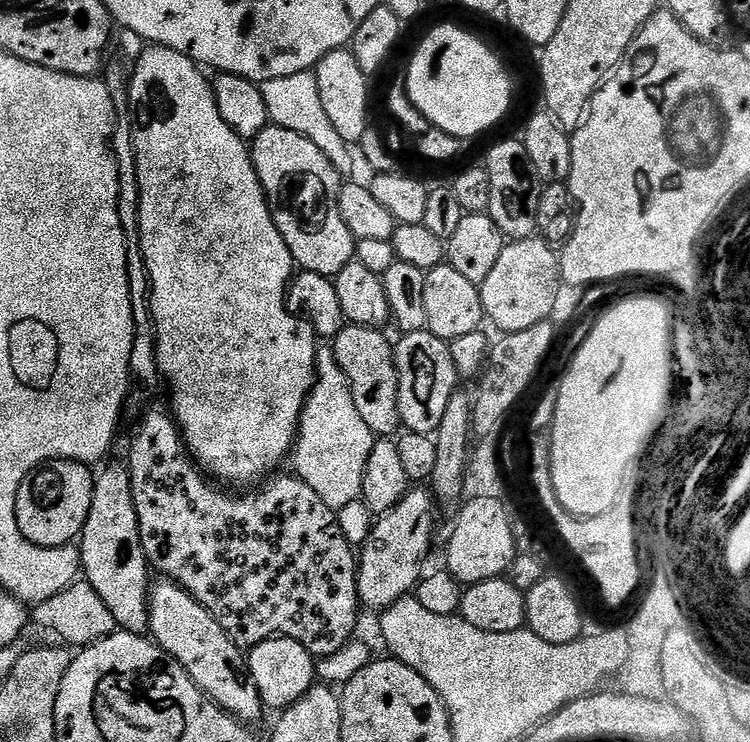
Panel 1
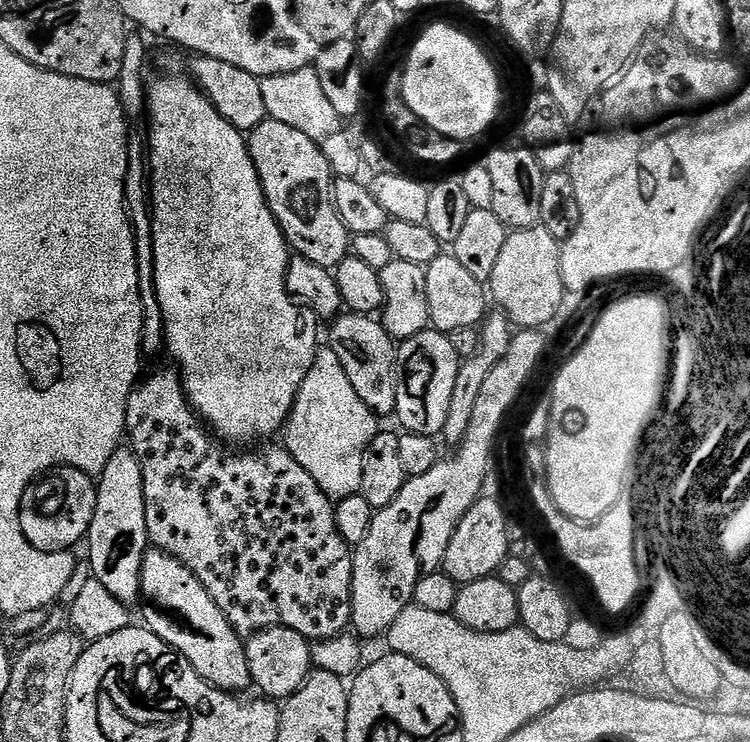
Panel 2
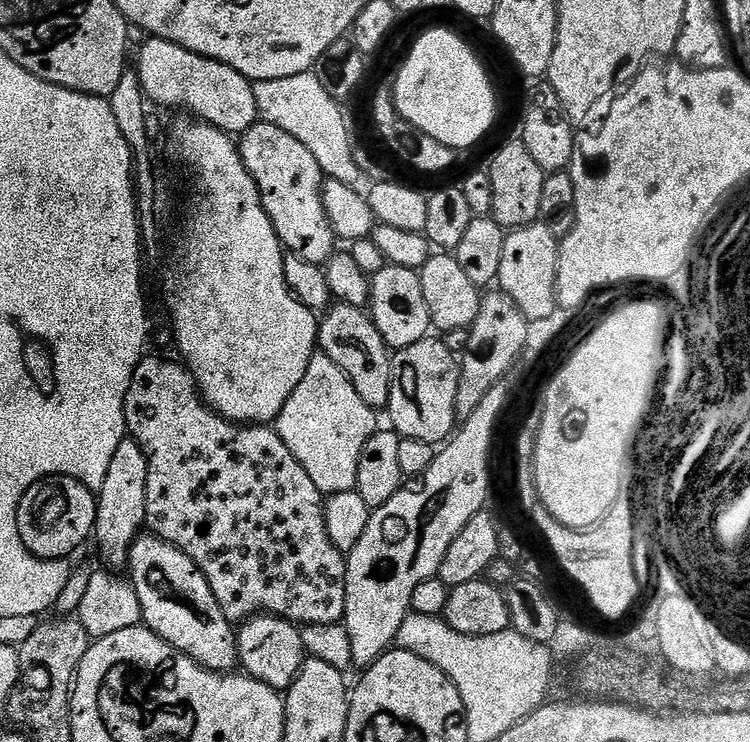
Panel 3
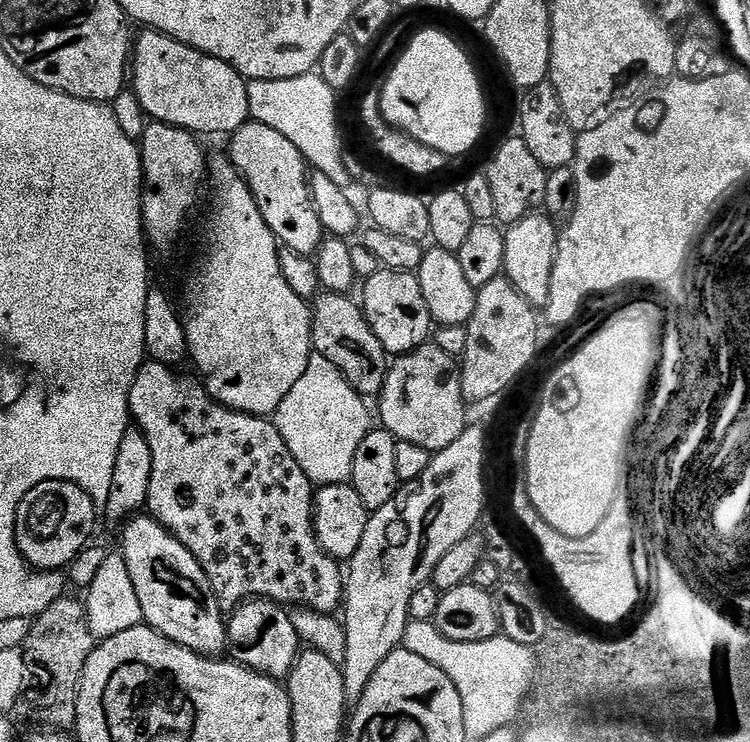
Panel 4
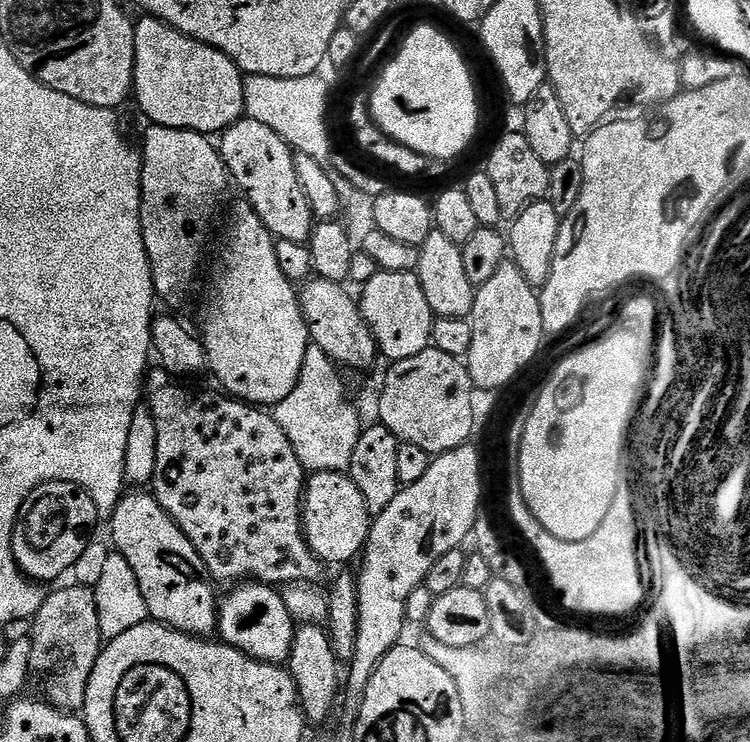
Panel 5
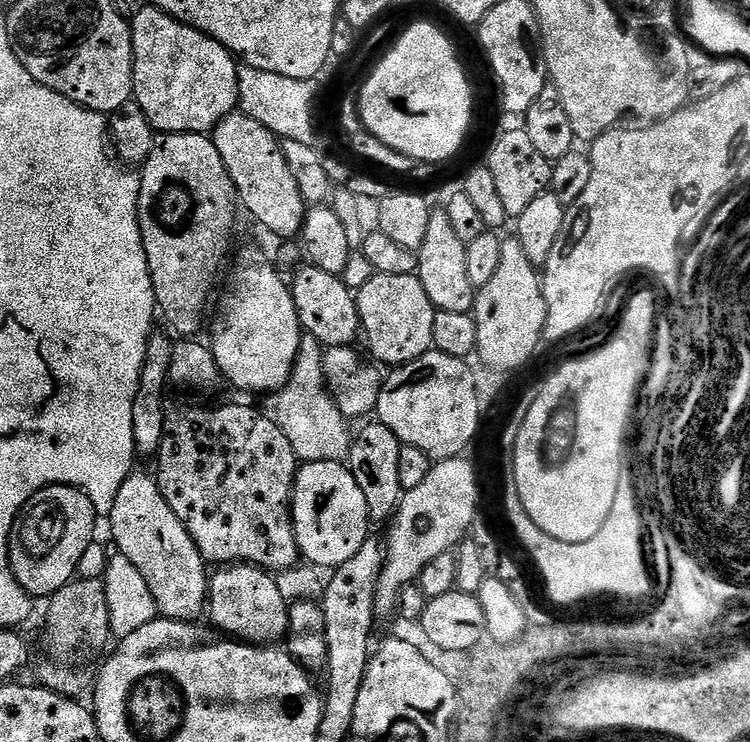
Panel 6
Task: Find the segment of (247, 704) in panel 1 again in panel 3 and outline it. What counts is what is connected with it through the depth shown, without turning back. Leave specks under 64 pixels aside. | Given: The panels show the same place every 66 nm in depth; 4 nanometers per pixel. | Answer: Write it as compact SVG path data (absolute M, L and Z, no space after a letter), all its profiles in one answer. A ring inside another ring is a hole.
M141 535L132 545L127 571L132 572L130 583L141 604L143 623L150 631L210 672L228 674L235 669L232 667L237 667L240 659L237 629L222 614L222 606L218 606L218 598L214 598L214 590L210 590L202 570L182 550L157 536Z

